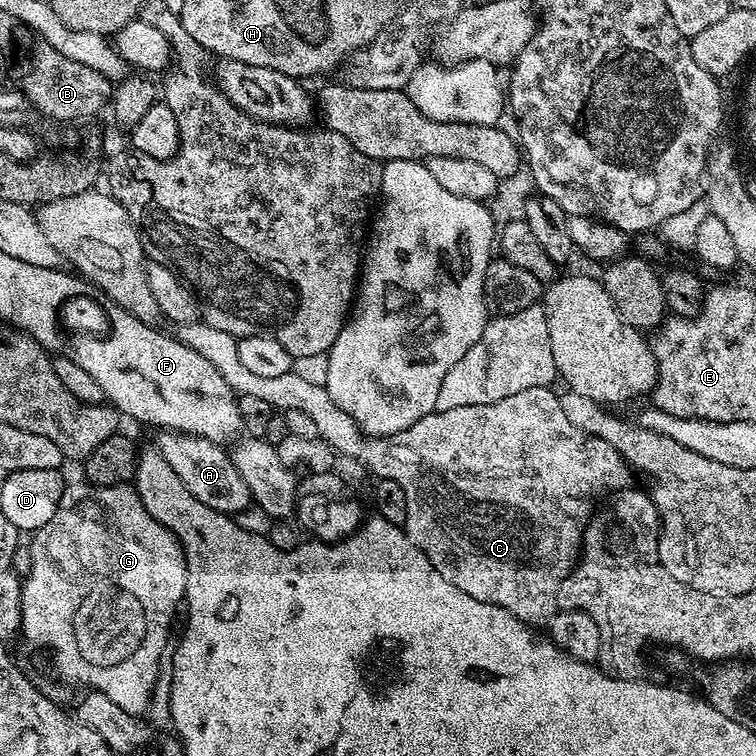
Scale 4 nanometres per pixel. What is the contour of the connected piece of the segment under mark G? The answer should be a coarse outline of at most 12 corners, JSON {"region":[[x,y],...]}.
{"region":[[132,486],[65,487],[23,639],[143,717],[188,563]]}

